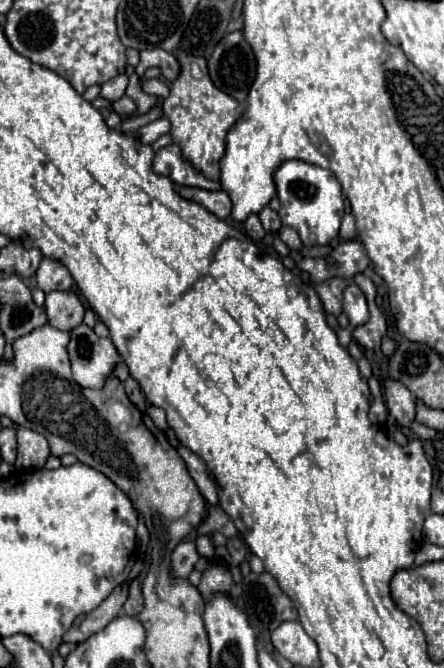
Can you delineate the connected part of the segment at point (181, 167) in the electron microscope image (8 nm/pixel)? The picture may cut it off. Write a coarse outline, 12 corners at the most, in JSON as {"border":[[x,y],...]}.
{"border":[[176,145],[156,151],[152,171],[172,183],[218,191]]}

